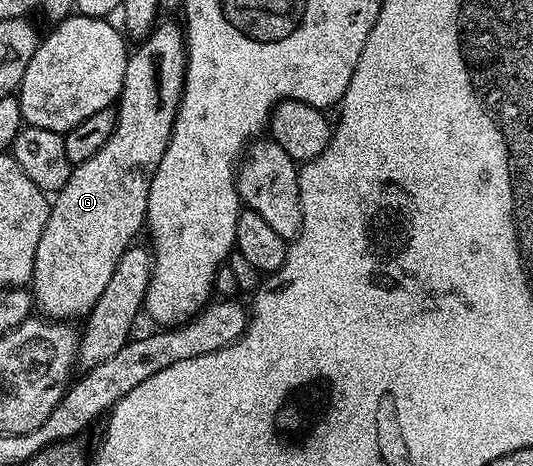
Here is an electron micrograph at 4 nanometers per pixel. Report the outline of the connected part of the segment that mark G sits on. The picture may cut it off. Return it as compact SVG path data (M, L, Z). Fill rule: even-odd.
M159 23L157 27L150 32L139 43L139 48L129 53L126 69L124 70L124 86L122 93L118 95L116 101L116 126L112 130L112 134L108 138L108 142L104 142L104 146L100 146L100 150L96 150L92 154L92 158L88 158L88 162L73 165L68 182L64 182L64 186L53 197L50 213L48 214L48 222L44 226L44 234L40 234L40 246L36 246L36 258L34 259L34 278L32 281L32 295L37 311L43 317L49 318L54 322L74 322L79 318L85 318L90 315L94 309L94 303L100 298L100 294L104 294L104 286L108 286L108 281L112 279L112 270L116 270L116 262L120 262L120 254L124 254L124 250L128 250L131 244L135 243L138 231L143 231L146 223L146 211L148 210L148 190L152 186L152 178L156 174L156 166L160 166L160 158L164 158L164 150L168 150L168 142L172 134L172 126L174 125L174 115L178 109L178 102L182 97L182 79L186 77L186 37L184 28L181 23L163 24Z

